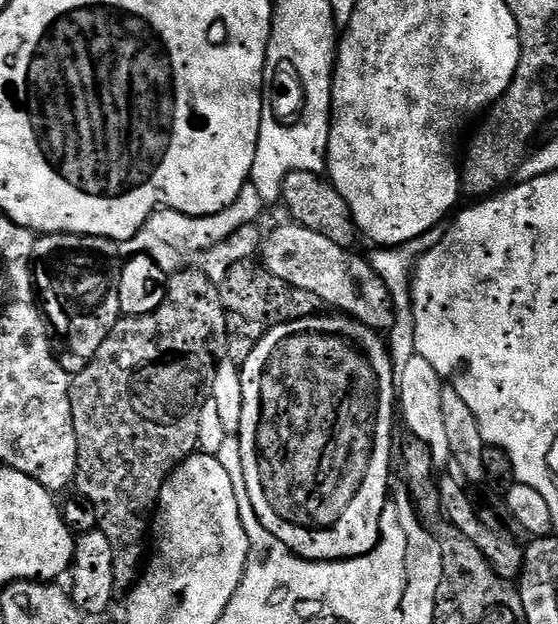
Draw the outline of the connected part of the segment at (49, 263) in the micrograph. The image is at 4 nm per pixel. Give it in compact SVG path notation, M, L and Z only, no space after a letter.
M40 234L33 245L31 254L33 264L33 283L45 312L46 322L50 330L63 338L63 355L58 356L61 369L74 377L80 375L87 367L87 362L101 349L105 337L119 323L119 272L121 255L116 244L110 239L102 239L96 235L44 235Z

